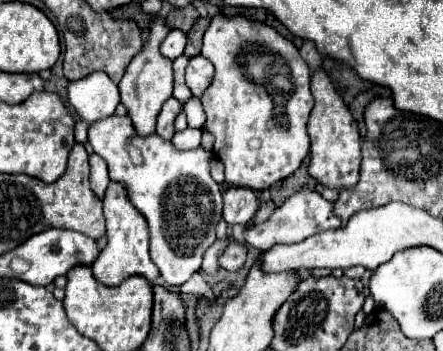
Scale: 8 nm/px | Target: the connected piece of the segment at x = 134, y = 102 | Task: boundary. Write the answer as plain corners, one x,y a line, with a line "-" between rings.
152,17
148,43
142,47
142,53
138,53
132,59
122,81
118,83
122,103
128,109
128,115
132,117
132,123
134,123
138,135
142,135
142,137
156,131
154,125
156,125
158,111
164,105
164,101
168,97
172,97
172,61
160,55
160,41
168,35
168,31
170,31
170,27
166,27
164,21
160,21
158,17

